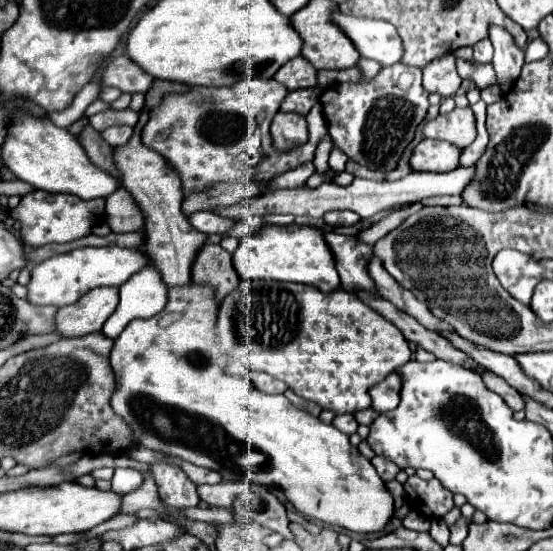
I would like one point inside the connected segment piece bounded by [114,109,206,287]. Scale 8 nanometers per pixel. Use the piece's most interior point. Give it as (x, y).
(171, 241)

